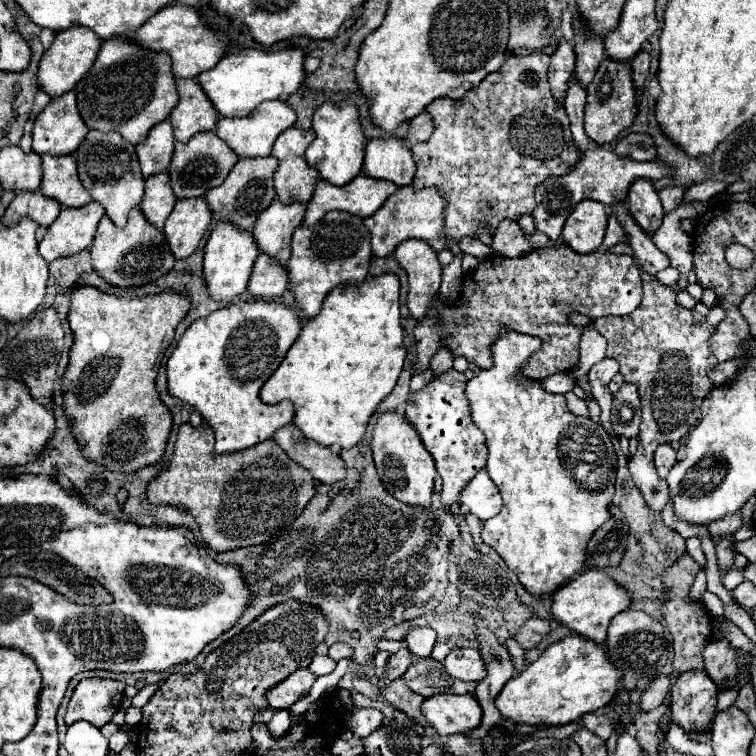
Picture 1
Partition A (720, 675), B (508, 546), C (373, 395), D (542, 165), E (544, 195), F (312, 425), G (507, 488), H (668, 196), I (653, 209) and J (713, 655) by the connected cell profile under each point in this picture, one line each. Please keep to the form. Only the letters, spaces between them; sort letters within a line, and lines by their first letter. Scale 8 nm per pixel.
A J
B G
C F
D
E
H
I

